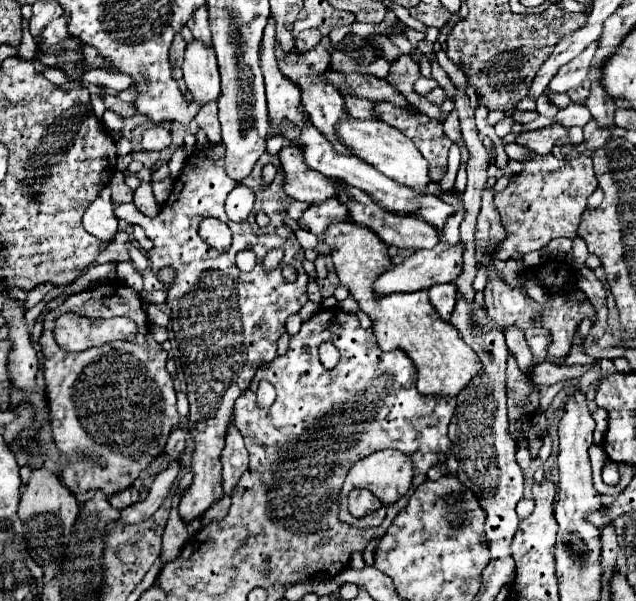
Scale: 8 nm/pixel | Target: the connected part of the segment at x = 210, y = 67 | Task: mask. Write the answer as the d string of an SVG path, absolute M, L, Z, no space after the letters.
M189 43L185 49L183 63L183 79L193 97L193 103L207 105L217 101L219 97L219 69L217 59L213 55L213 47L205 47L203 43Z

